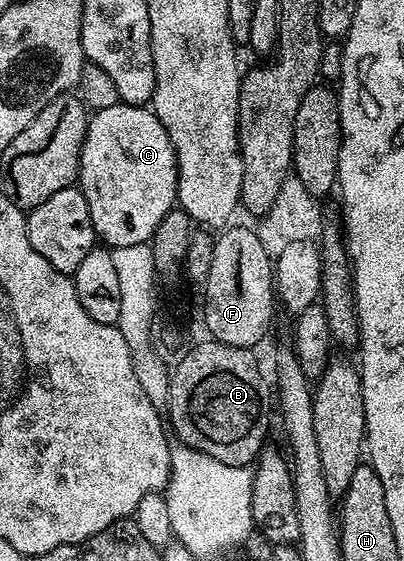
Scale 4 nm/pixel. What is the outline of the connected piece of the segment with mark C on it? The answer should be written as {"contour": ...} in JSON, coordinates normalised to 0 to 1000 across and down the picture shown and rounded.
{"contour":[[[292,185],[238,198],[223,209],[200,266],[196,335],[215,357],[225,399],[262,440],[344,435],[376,426],[384,406],[394,406],[394,392],[431,373],[438,357],[438,280],[413,242],[413,228],[394,221],[376,194]]]}

